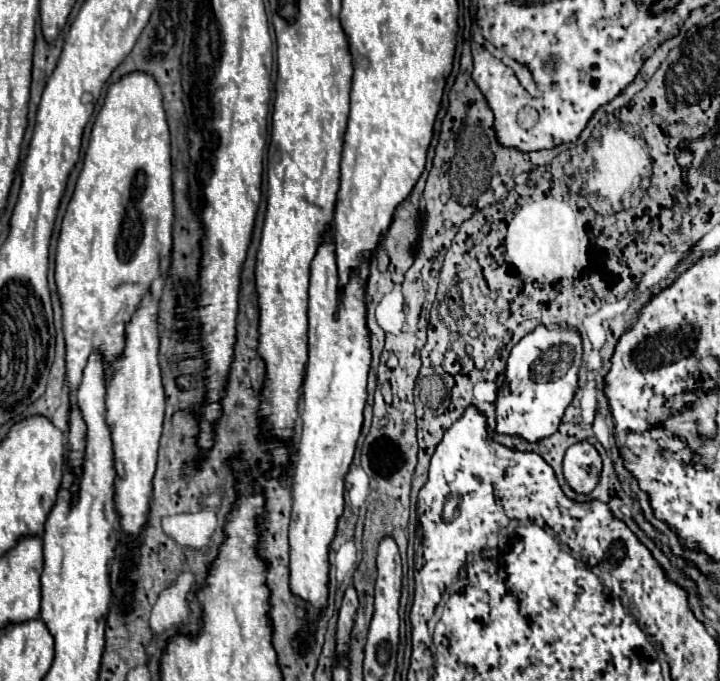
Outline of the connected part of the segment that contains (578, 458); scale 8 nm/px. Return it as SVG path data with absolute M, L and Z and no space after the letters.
M575 443L567 449L563 459L563 477L575 493L591 493L599 481L599 473L601 457L591 443Z

